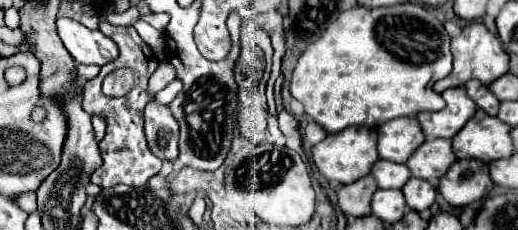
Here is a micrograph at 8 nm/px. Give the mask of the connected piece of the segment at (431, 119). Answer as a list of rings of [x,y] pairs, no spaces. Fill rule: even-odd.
[[[455,87],[455,89],[443,91],[441,95],[447,103],[445,109],[441,109],[437,113],[423,111],[417,115],[417,121],[419,121],[427,139],[437,139],[437,137],[451,139],[451,137],[455,137],[461,131],[461,127],[477,111],[475,103],[465,93],[465,87]]]

